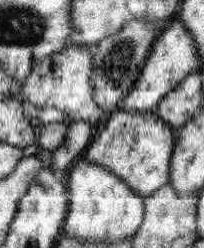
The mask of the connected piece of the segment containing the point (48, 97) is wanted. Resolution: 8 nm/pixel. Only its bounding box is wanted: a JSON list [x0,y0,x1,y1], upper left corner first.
[20,43,105,127]

